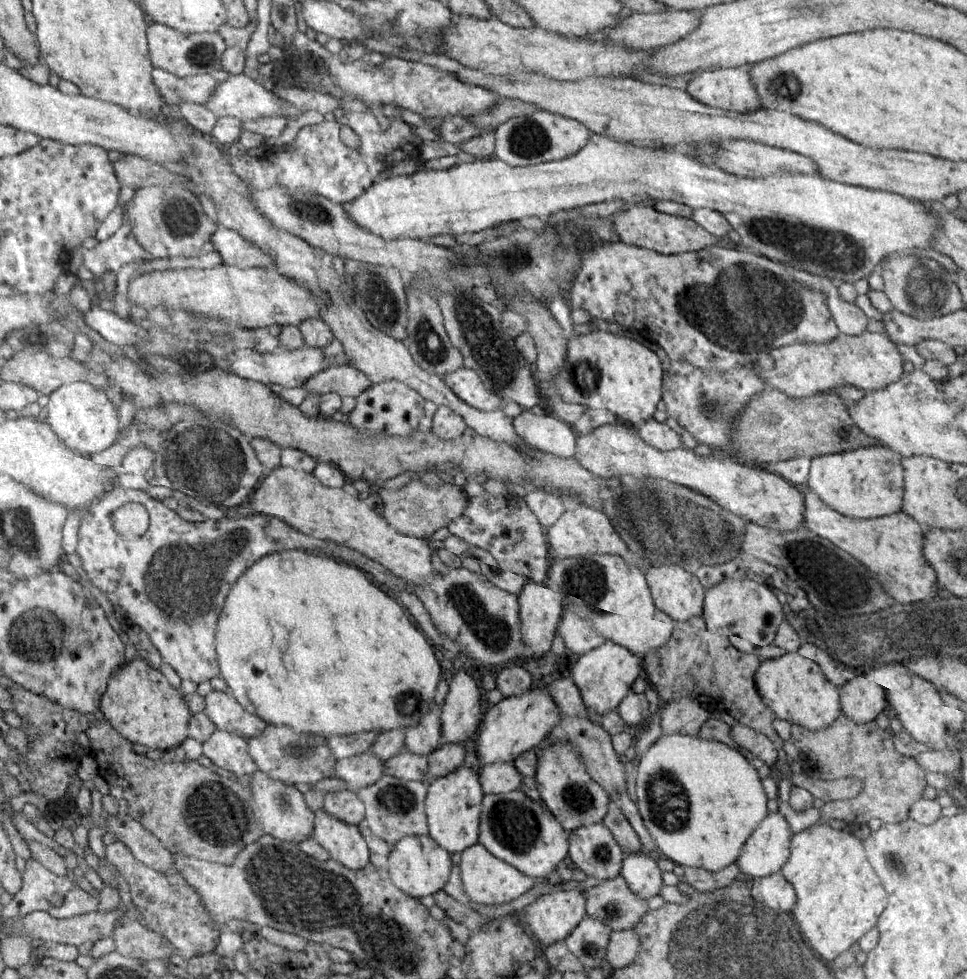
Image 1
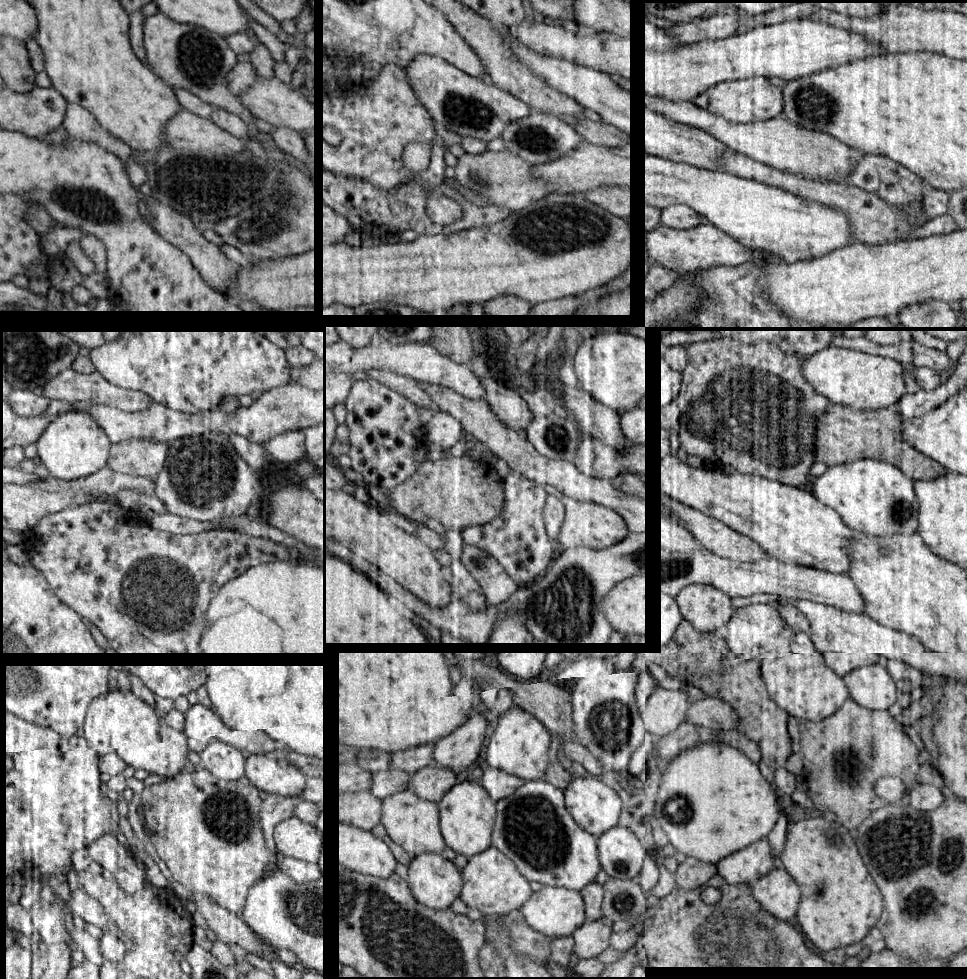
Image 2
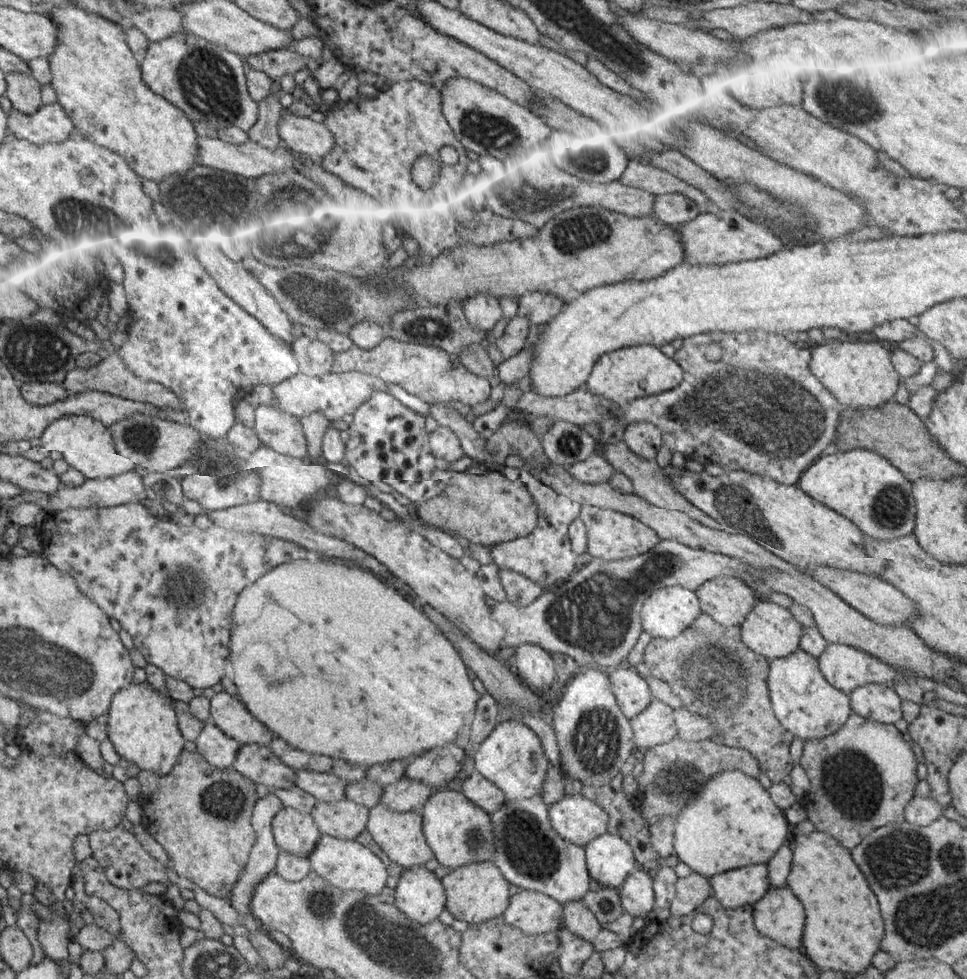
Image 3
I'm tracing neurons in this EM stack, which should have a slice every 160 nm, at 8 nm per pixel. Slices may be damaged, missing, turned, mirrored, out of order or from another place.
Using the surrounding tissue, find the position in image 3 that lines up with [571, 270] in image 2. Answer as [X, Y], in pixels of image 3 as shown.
[596, 278]

